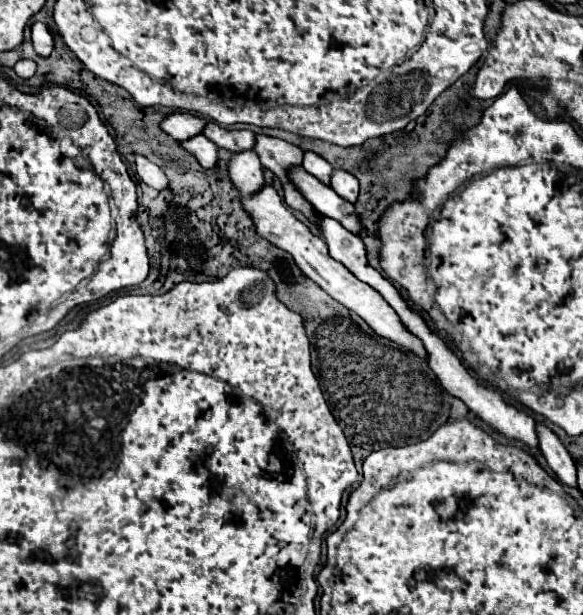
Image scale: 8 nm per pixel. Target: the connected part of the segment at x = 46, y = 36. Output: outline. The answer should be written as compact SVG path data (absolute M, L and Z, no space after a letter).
M34 23L32 25L32 45L34 45L34 51L36 55L40 57L48 57L54 49L54 39L50 35L50 31L46 29L44 23Z

